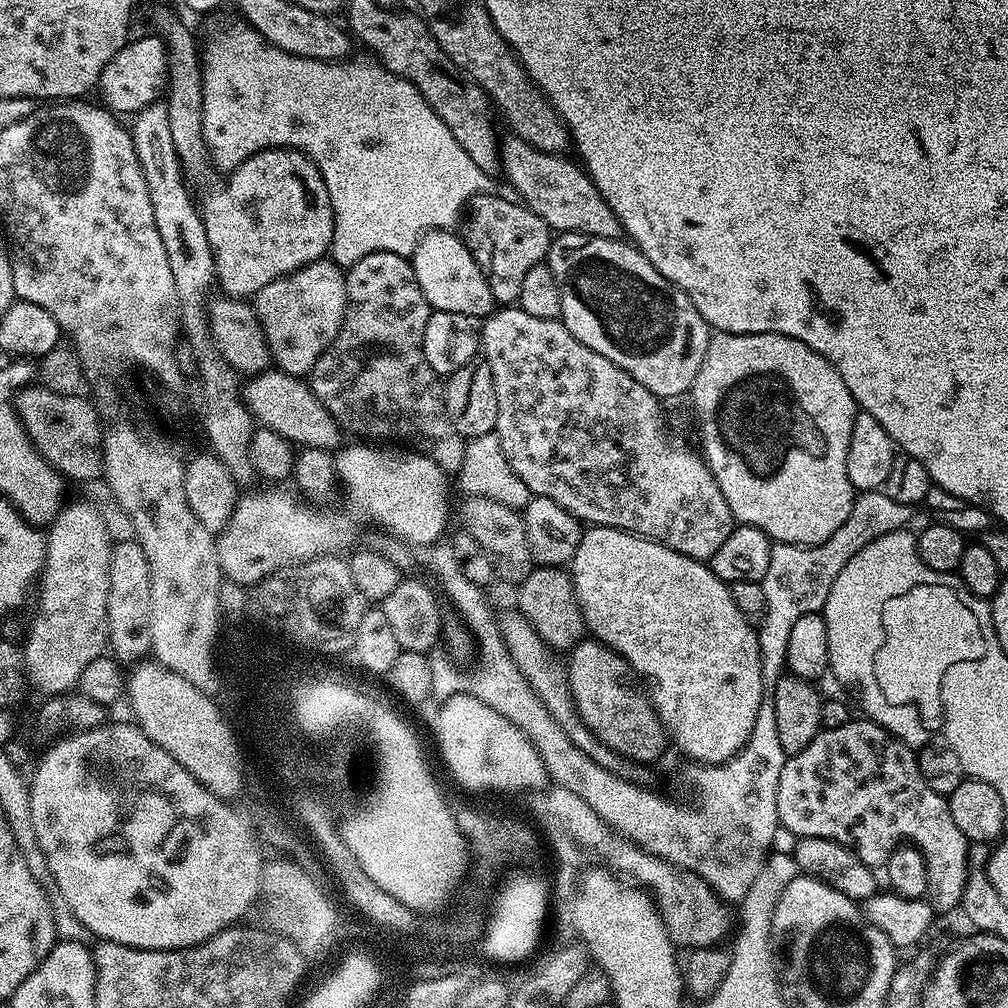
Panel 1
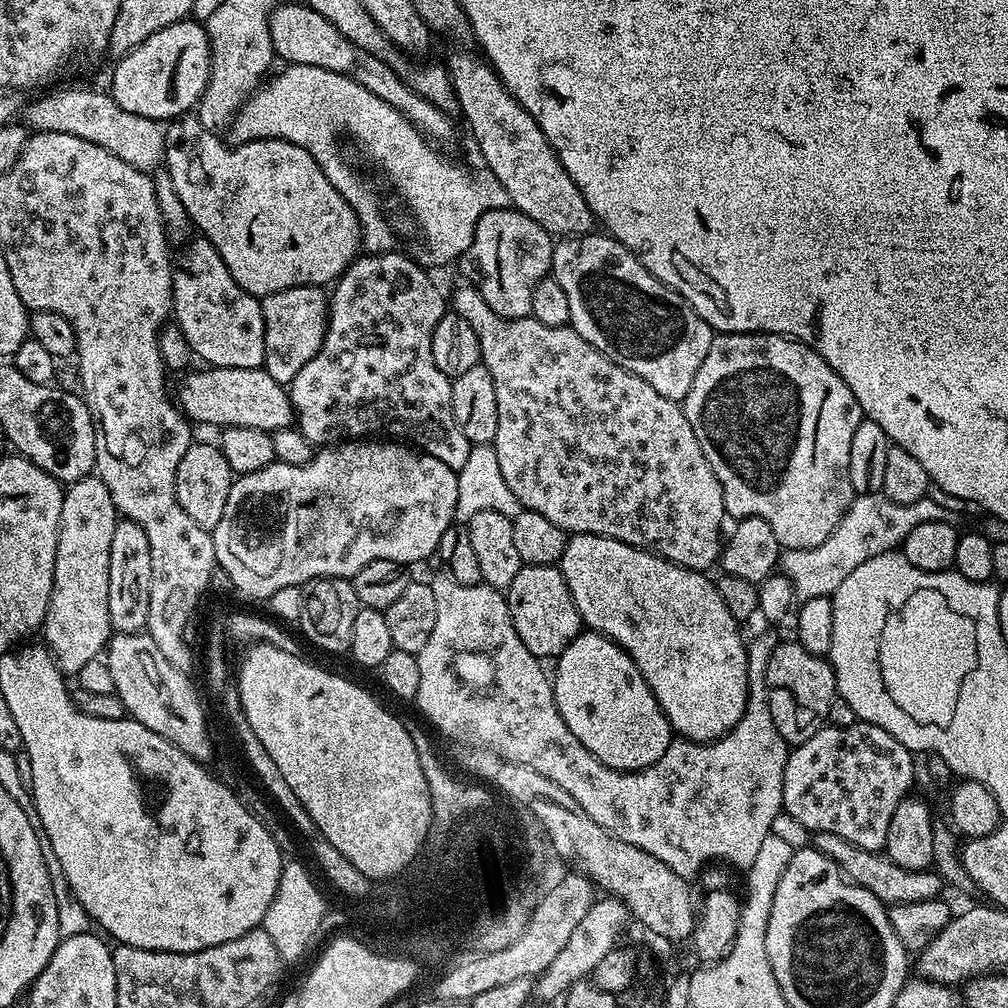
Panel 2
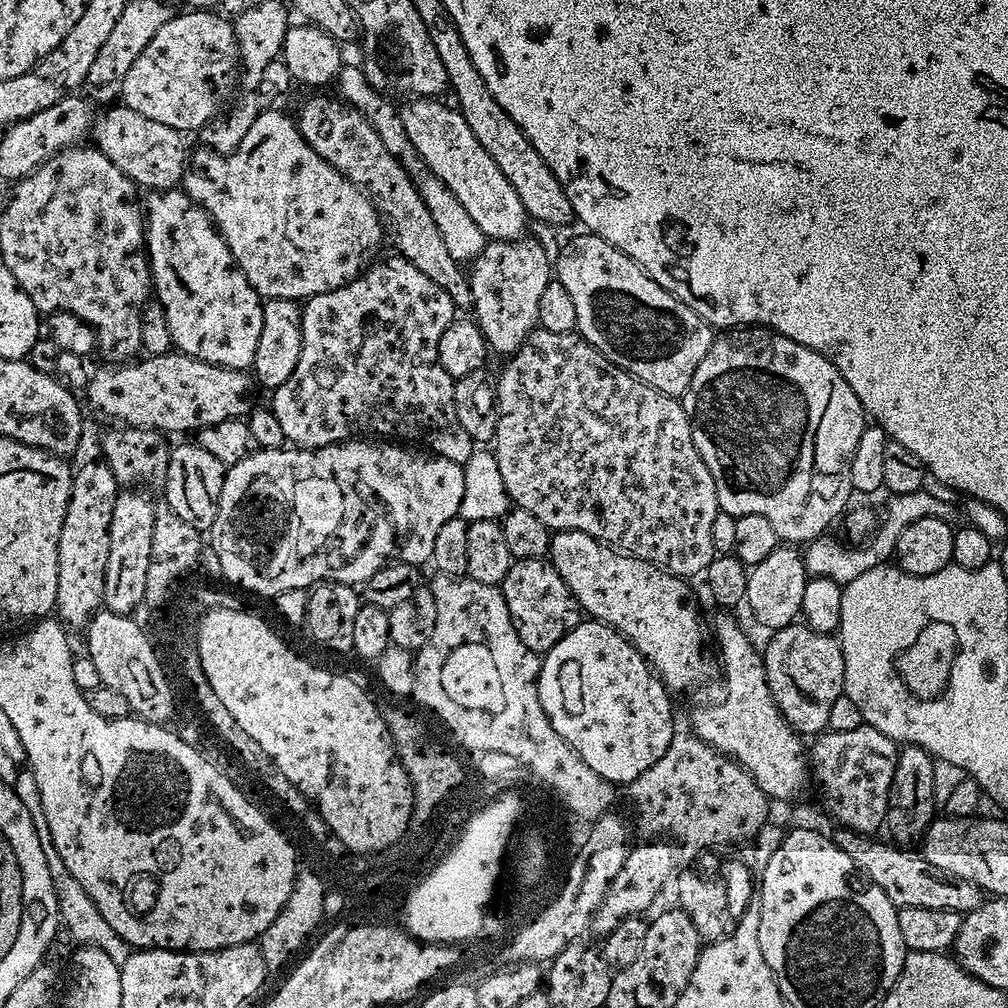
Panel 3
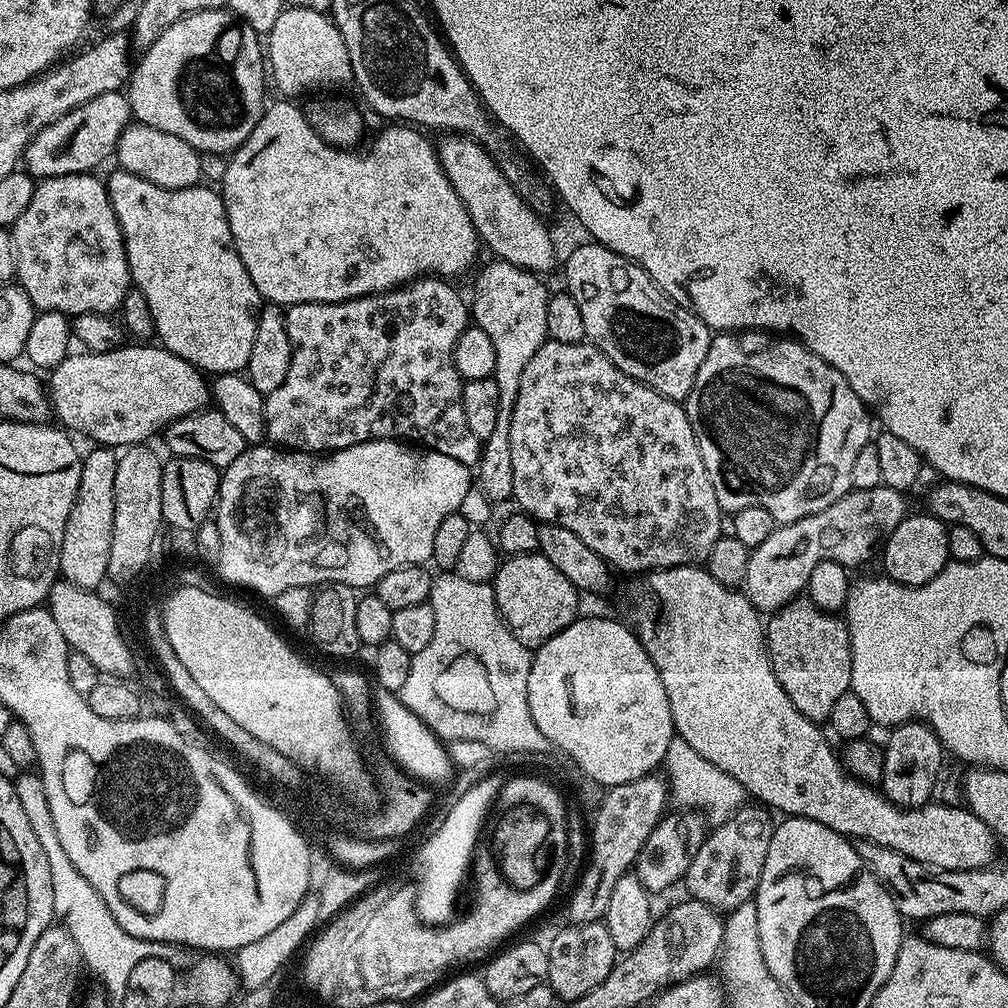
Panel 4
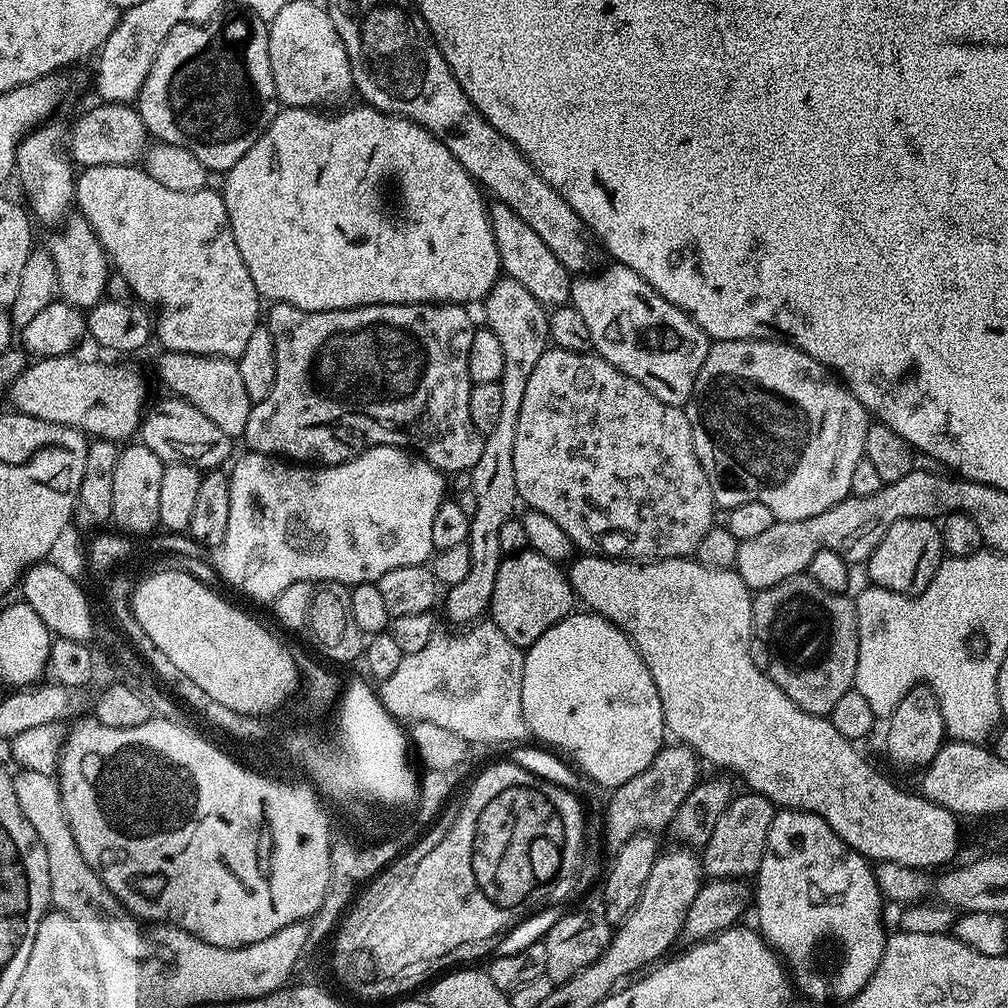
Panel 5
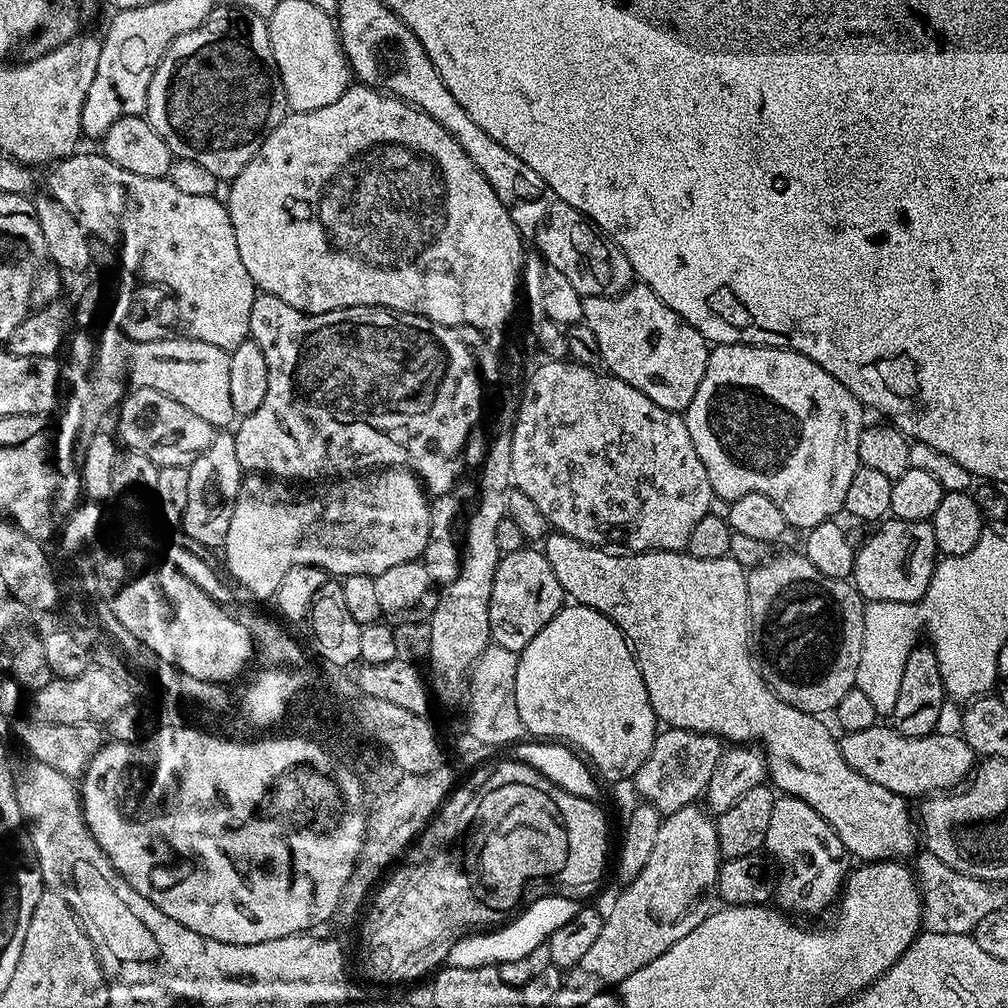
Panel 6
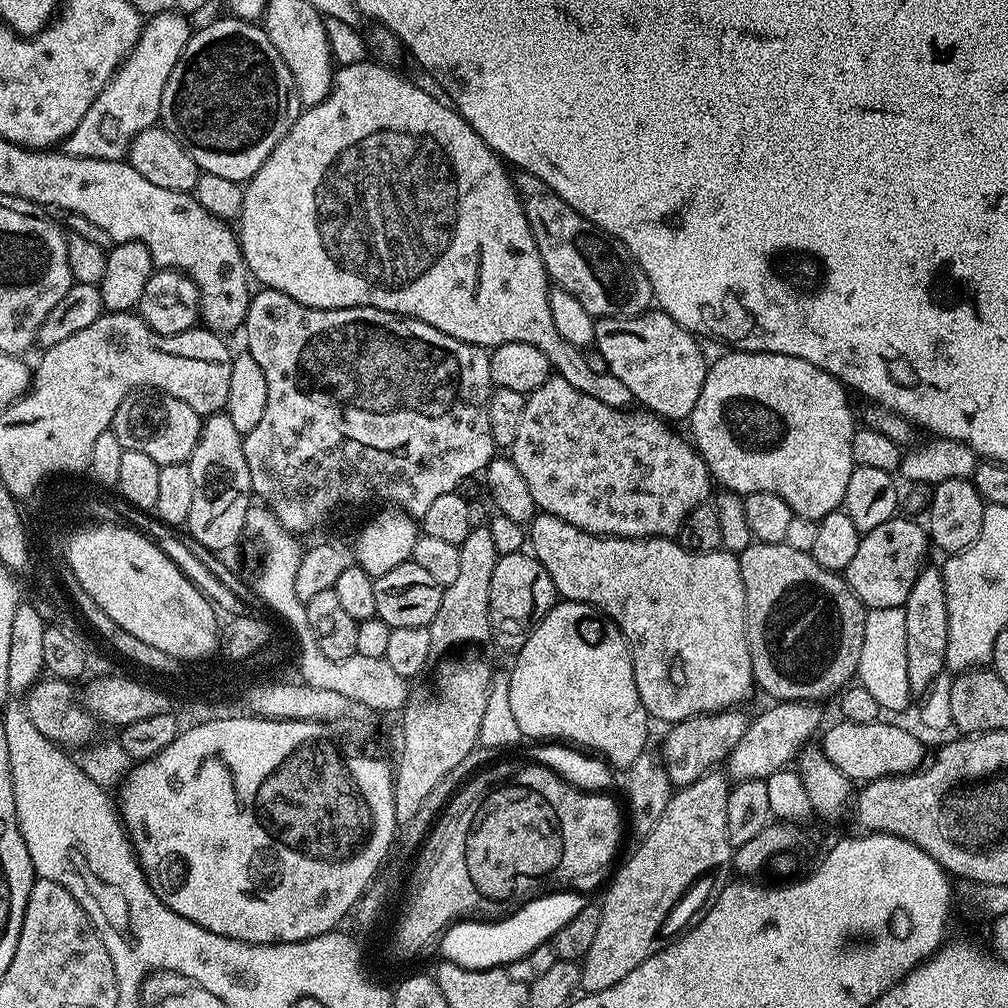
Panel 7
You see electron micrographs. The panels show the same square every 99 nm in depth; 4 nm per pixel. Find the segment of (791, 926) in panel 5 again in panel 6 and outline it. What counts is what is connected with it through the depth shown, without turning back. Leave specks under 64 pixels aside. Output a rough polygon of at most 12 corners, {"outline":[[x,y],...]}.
{"outline":[[777,795],[764,848],[775,907],[816,916],[850,871],[816,811]]}

